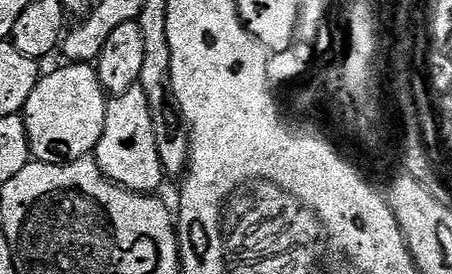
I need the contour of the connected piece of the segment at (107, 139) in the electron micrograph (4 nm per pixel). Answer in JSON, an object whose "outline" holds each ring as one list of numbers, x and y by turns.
{"outline":[[139,86,109,99,106,126,102,130,102,138,96,147,94,159,107,180,112,180,127,192,156,194,161,191,160,183,165,183,166,177,162,162,158,158,154,118,150,114,150,102]]}

